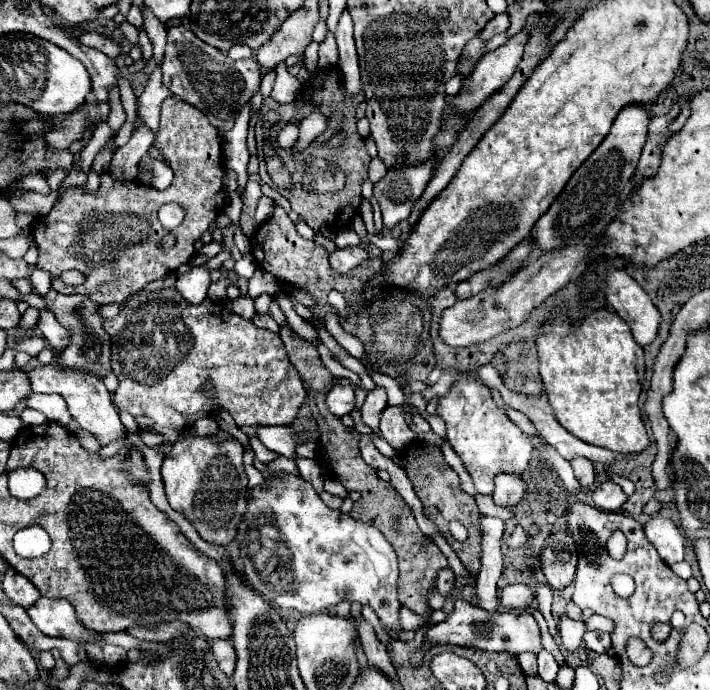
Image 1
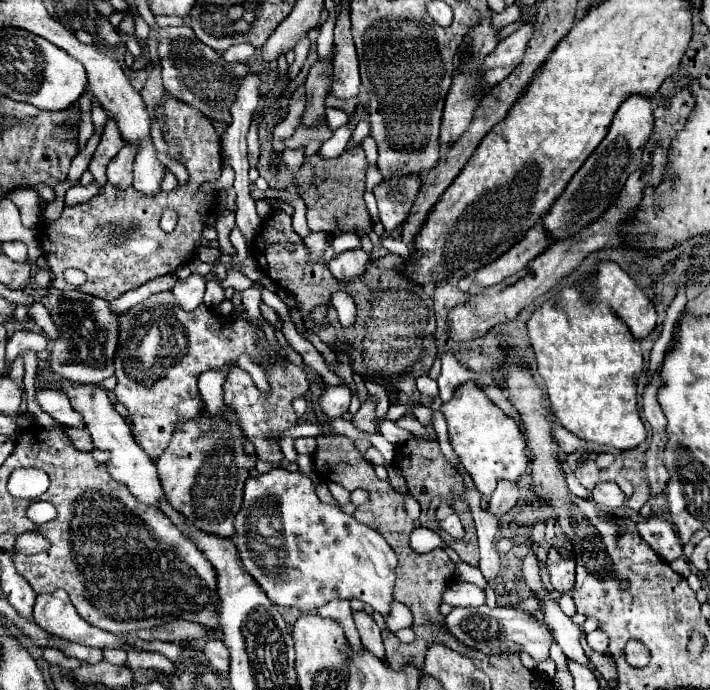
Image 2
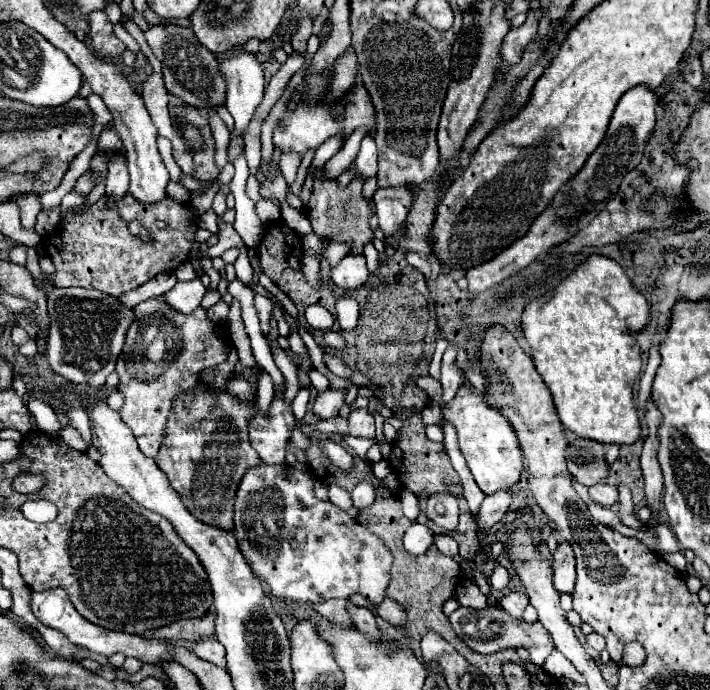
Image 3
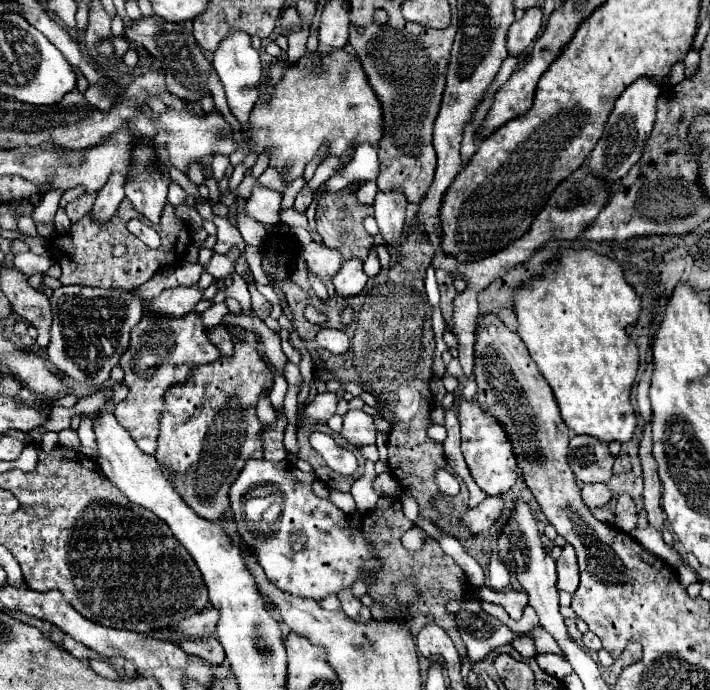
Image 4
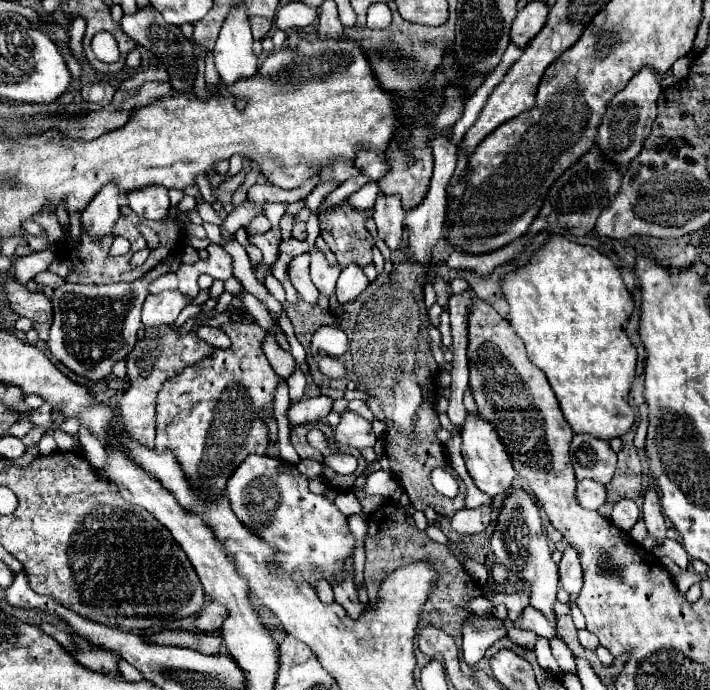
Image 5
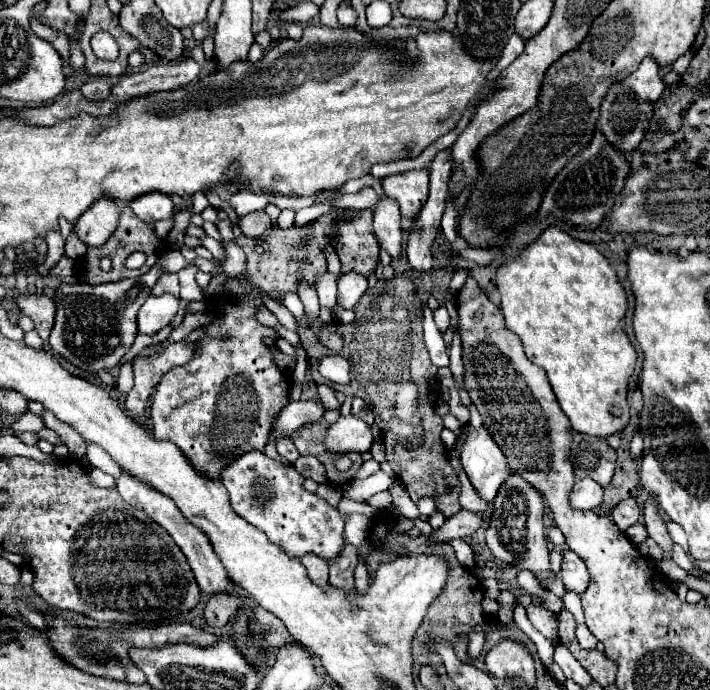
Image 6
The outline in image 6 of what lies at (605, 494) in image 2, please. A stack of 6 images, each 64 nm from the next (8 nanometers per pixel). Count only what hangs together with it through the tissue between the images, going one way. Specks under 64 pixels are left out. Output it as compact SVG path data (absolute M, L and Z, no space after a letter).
M582 478L574 484L574 490L572 490L572 506L574 508L580 508L580 510L596 510L600 504L602 504L602 486L596 484L594 480L588 480L588 478Z

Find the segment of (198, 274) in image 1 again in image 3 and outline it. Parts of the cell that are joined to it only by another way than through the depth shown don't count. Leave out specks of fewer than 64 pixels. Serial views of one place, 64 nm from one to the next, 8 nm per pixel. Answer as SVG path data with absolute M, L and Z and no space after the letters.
M194 278L190 282L178 282L166 294L166 302L172 304L172 308L176 308L178 312L190 314L200 306L202 296L204 296L204 284L200 282L200 278Z

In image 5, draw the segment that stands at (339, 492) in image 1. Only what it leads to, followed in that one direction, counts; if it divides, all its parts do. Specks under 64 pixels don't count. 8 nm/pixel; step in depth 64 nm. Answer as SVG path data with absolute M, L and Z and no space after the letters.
M340 492L340 494L336 494L334 504L338 506L338 510L340 510L344 516L352 516L352 514L356 514L356 512L362 512L360 502L356 500L356 496L354 496L352 492Z

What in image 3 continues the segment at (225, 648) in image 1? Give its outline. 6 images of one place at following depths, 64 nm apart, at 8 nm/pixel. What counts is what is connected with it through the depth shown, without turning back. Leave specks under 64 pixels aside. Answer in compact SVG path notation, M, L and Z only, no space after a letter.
M202 640L194 644L194 654L202 660L208 660L212 664L216 664L218 668L226 668L226 660L224 660L224 646L218 640Z

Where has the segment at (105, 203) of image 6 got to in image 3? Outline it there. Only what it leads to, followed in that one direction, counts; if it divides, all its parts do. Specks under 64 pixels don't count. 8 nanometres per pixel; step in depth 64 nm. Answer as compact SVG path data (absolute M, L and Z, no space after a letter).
M124 152L112 164L108 164L108 178L106 178L106 194L114 196L116 200L128 192L128 166L124 160Z

